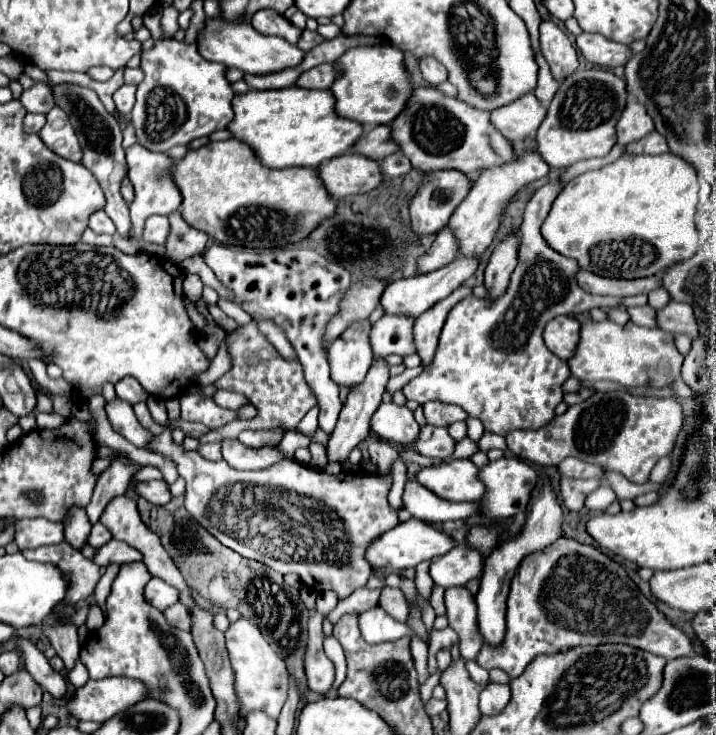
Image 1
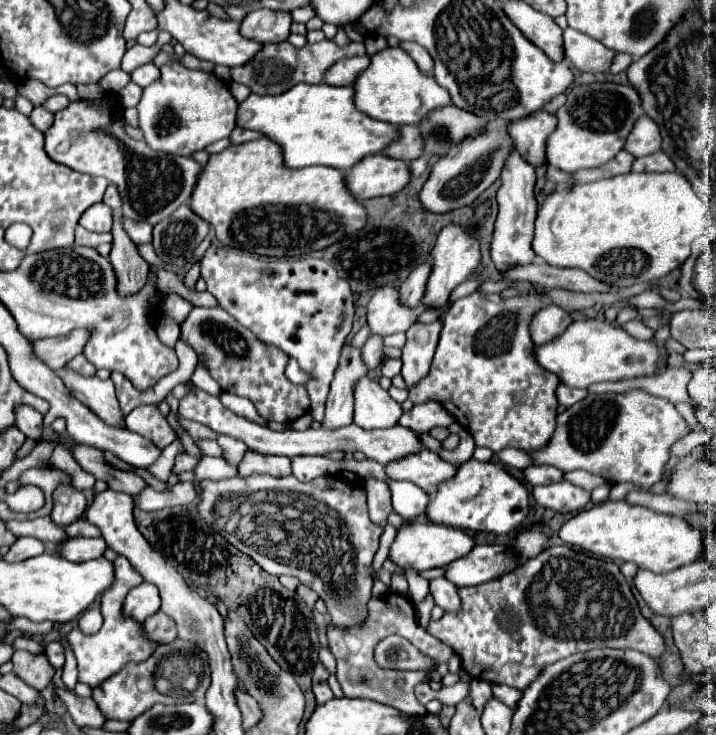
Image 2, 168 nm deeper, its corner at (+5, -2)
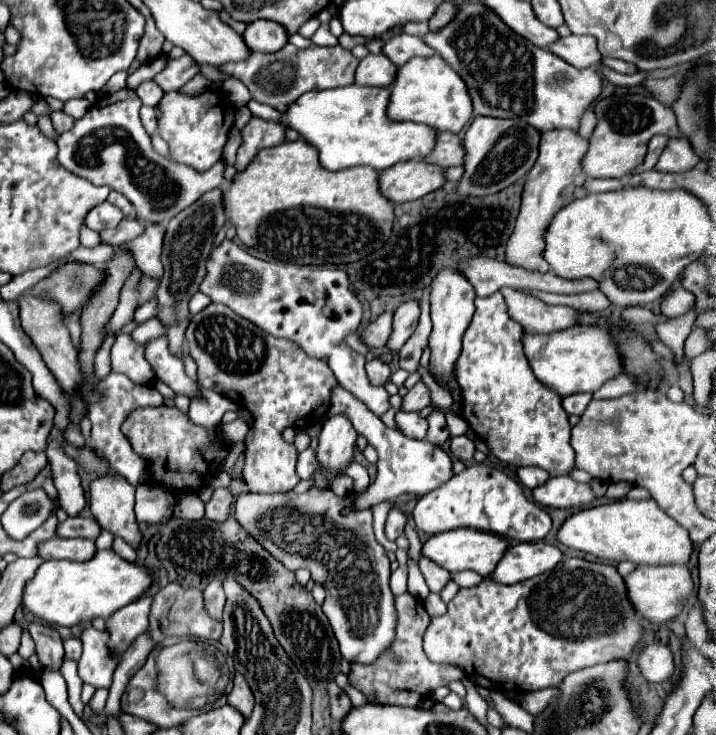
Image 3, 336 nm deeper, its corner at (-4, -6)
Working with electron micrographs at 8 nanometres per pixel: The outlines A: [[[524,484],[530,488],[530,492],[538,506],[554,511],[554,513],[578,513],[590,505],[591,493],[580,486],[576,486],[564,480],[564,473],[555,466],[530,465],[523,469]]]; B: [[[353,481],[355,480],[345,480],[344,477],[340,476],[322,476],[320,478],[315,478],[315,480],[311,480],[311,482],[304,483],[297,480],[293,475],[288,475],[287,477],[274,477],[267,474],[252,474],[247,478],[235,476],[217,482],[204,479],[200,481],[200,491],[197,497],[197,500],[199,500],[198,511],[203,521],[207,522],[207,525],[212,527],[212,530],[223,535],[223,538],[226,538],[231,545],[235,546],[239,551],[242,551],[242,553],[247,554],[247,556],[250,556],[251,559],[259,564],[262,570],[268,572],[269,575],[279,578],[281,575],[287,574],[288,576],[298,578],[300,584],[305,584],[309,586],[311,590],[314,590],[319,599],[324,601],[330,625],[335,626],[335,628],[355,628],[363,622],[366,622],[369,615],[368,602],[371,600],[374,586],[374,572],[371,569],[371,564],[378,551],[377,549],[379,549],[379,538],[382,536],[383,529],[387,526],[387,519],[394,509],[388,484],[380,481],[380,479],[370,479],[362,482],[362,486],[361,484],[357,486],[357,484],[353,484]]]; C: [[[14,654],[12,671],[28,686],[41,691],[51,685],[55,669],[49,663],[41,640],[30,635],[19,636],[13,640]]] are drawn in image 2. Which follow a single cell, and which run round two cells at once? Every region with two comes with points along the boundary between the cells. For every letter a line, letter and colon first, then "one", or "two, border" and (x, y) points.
A: two, border (563, 479), (538, 484), (530, 488)
B: two, border (362, 485), (365, 492), (368, 517), (383, 528)
C: two, border (14, 651), (17, 649), (26, 649), (34, 653), (43, 651)

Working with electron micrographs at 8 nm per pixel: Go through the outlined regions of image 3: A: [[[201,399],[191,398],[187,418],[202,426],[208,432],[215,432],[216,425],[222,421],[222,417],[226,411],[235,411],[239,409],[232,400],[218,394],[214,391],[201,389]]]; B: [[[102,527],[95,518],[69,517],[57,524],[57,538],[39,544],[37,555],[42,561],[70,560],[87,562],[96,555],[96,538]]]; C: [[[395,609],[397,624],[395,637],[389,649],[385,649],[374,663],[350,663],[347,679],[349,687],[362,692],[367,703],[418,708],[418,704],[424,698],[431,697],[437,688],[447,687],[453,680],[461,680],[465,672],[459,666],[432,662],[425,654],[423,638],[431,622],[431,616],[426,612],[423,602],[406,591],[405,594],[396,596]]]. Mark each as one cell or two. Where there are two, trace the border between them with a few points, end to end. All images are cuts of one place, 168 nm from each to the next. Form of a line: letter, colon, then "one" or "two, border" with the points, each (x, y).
A: one
B: two, border (57, 537), (83, 537), (94, 540)
C: one

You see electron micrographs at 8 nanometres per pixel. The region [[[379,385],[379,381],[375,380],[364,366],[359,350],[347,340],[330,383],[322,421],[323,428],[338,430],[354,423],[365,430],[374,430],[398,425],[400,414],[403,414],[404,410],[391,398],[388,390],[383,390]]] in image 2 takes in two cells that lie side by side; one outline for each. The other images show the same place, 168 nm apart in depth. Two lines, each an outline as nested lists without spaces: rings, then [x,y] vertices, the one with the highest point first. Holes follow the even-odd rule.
[[[347,340],[330,383],[322,421],[324,429],[338,430],[354,423],[353,384],[360,376],[368,374],[359,350]]]
[[[371,374],[362,375],[353,384],[354,424],[365,430],[392,428],[398,425],[402,406],[383,390]]]

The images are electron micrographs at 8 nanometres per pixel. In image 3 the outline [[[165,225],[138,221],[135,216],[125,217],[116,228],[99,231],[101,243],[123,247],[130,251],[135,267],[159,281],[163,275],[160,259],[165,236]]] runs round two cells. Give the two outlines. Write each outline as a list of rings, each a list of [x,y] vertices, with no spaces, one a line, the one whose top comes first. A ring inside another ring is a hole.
[[[135,216],[125,217],[116,228],[99,231],[101,243],[119,247],[143,235],[146,224],[138,221]]]
[[[147,223],[143,235],[138,238],[121,244],[133,255],[135,267],[143,271],[143,275],[148,275],[159,281],[163,275],[163,266],[160,259],[165,236],[165,225],[154,225]]]

